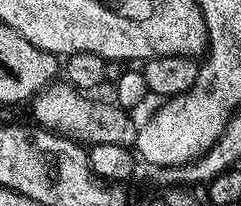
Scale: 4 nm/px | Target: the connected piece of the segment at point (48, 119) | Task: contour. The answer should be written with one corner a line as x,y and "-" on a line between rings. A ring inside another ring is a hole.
56,81
48,85
33,100
34,117
33,120
41,127
58,132
63,137
68,137
84,145
99,145
100,143
120,143
121,146
133,146
136,135
138,134
138,125
136,121
129,119
131,117
127,110
119,108
116,103
108,101
96,101
90,99
89,94
74,88
64,81

